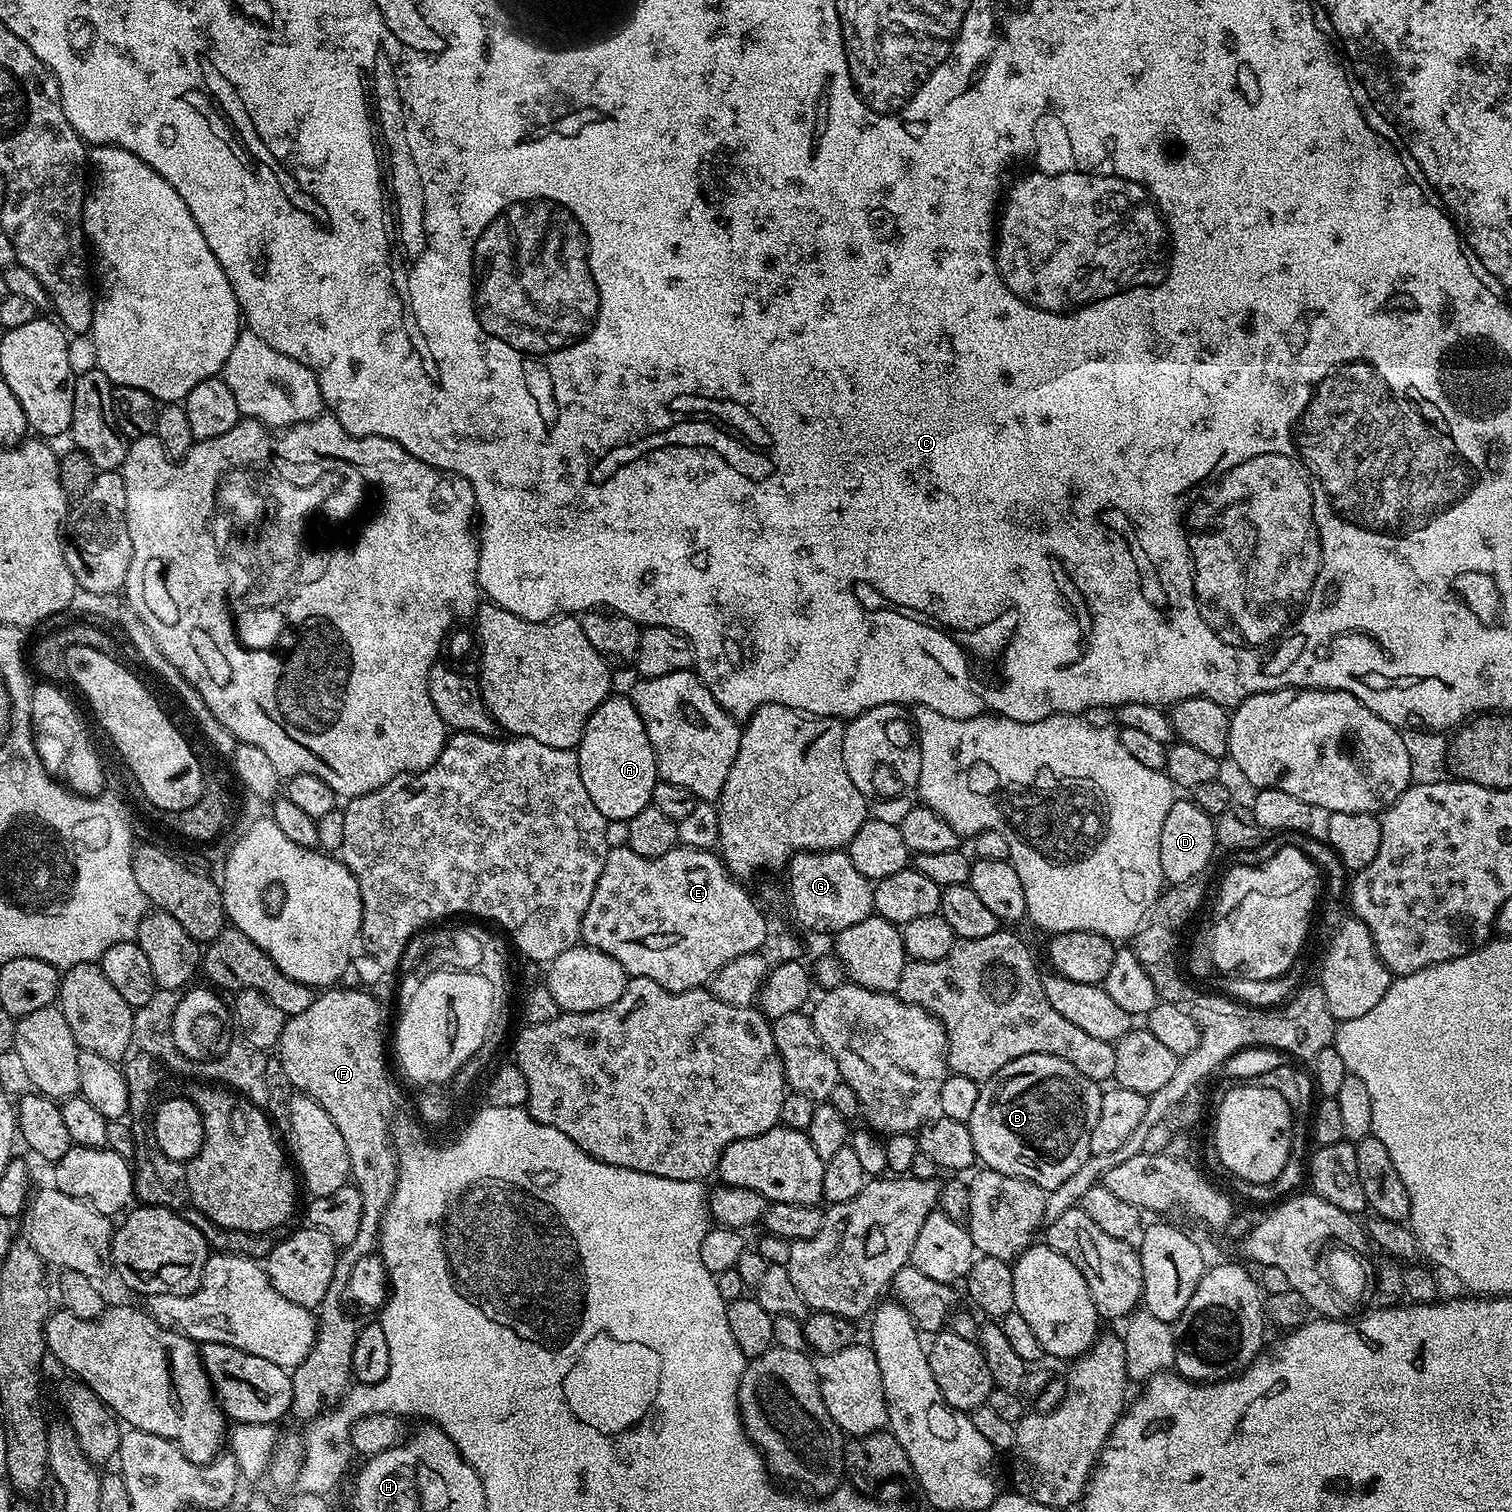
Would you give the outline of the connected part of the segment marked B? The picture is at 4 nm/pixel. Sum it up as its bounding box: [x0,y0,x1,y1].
[966,1054,1090,1190]

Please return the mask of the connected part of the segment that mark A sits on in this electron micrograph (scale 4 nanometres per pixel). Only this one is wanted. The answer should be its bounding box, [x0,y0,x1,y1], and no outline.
[578,695,658,822]

